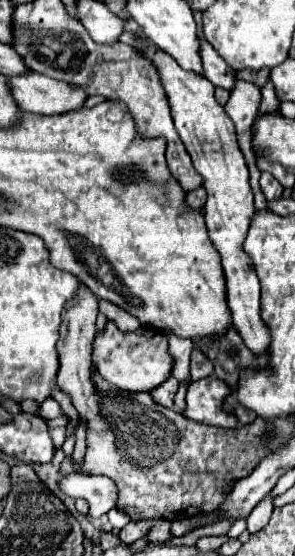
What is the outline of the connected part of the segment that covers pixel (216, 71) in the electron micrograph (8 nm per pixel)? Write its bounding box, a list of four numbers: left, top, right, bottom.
[202,40,236,90]

